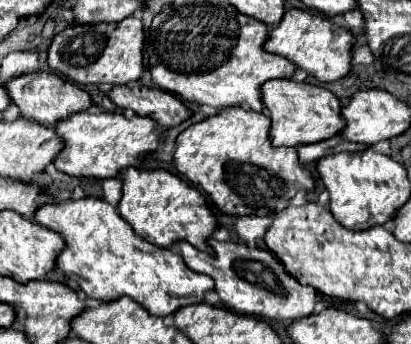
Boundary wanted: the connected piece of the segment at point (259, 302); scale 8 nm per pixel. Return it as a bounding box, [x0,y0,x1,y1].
[178,240,318,322]

